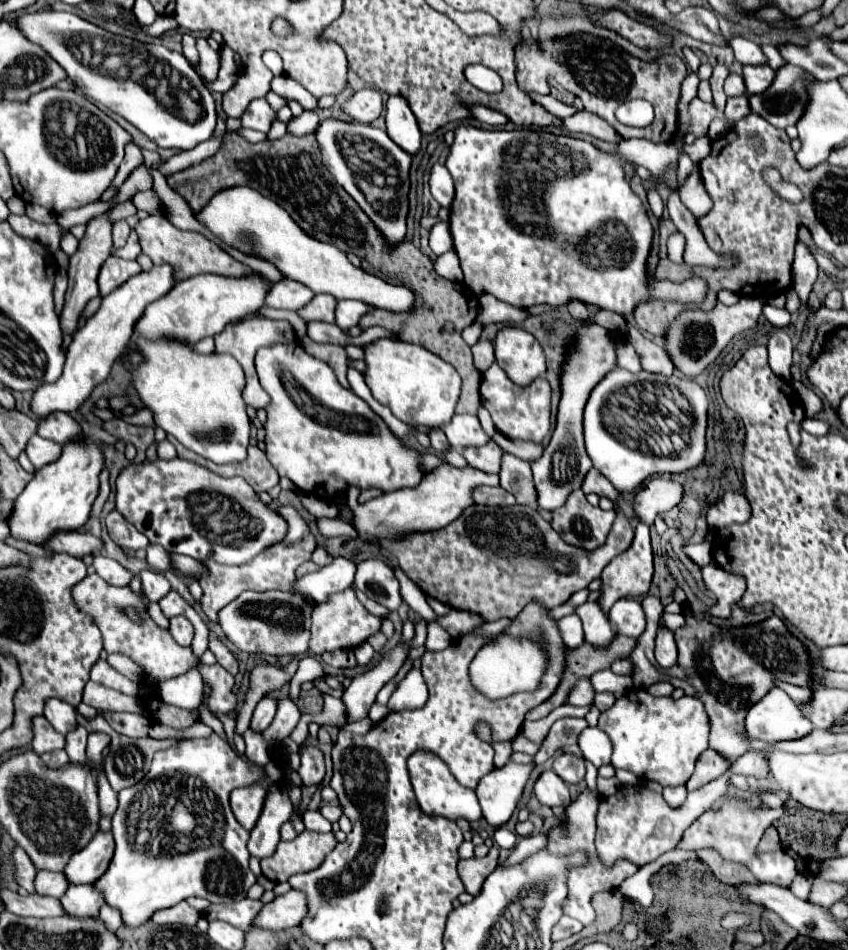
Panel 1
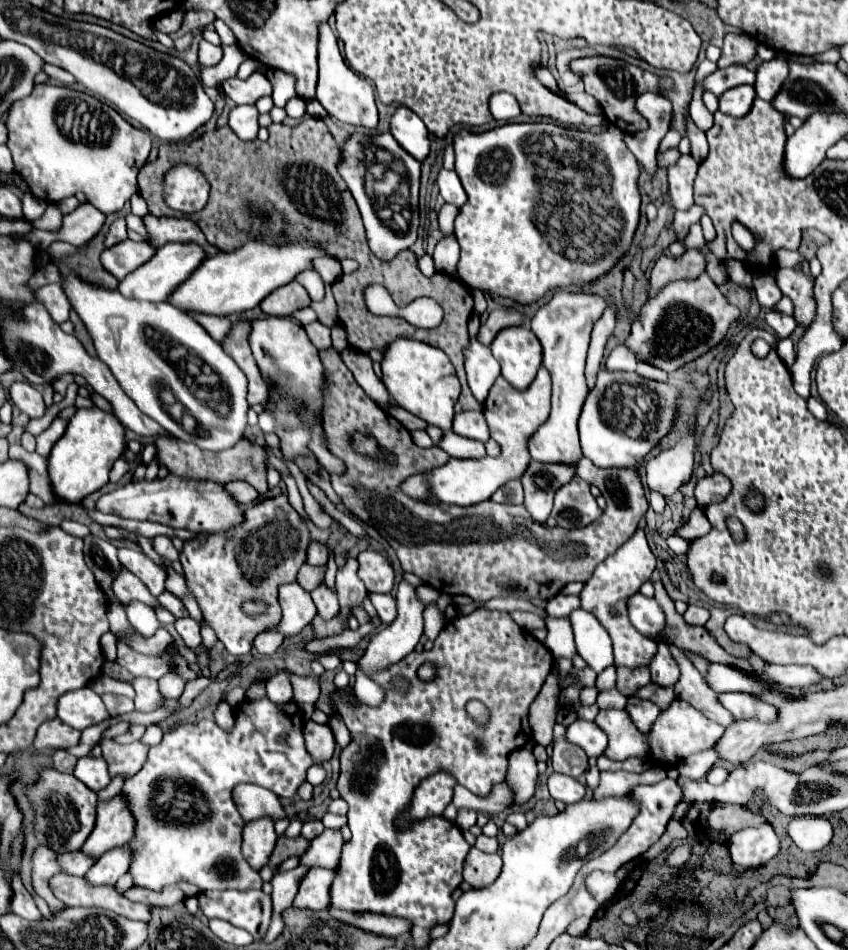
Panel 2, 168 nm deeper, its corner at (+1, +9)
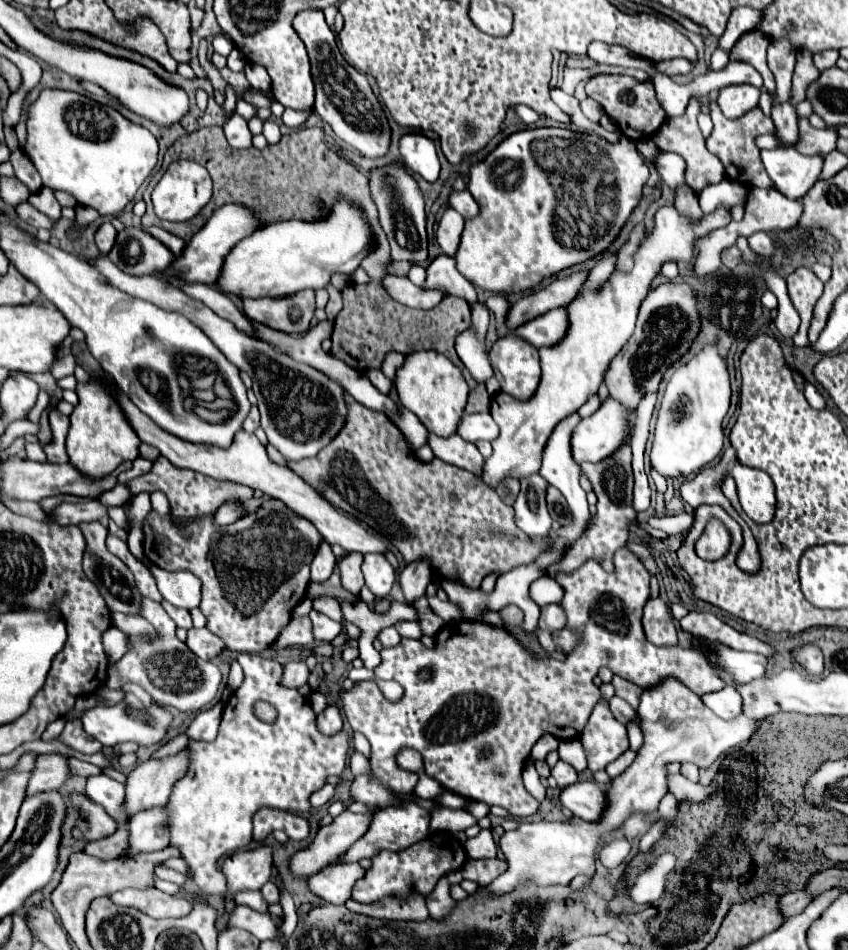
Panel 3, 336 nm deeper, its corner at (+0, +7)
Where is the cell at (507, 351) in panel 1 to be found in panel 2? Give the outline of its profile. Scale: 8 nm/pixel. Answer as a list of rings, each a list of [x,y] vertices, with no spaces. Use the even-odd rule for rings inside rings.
[[[524,326],[504,328],[492,342],[492,356],[502,368],[502,376],[516,388],[524,390],[532,384],[540,364],[542,348],[538,338]]]

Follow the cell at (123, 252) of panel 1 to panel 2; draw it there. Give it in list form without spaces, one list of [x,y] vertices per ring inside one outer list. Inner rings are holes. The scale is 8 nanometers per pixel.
[[[128,214],[128,216],[126,216],[126,224],[130,230],[136,230],[138,234],[142,234],[142,236],[148,240],[148,232],[146,232],[146,228],[144,228],[144,220],[142,220],[142,218],[138,218],[138,216],[134,216],[134,214]]]

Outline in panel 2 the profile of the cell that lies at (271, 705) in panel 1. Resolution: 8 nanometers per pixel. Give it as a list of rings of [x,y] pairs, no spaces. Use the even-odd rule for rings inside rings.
[[[282,668],[274,676],[266,680],[266,696],[274,704],[286,704],[292,700],[292,684],[290,684],[290,670]]]

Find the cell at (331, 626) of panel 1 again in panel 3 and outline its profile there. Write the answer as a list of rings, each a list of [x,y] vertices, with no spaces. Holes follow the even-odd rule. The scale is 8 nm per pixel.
[[[347,554],[339,560],[339,574],[341,584],[345,590],[349,590],[353,596],[359,596],[363,588],[363,574],[361,574],[361,562],[363,554]]]

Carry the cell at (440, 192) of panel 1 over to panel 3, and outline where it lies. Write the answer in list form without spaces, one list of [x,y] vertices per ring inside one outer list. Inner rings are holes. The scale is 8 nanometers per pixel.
[[[453,190],[453,192],[449,194],[449,206],[451,206],[453,210],[457,210],[459,214],[463,214],[463,218],[473,218],[473,216],[477,216],[477,212],[479,212],[477,202],[473,200],[473,196],[471,196],[467,190],[461,190],[461,192]]]

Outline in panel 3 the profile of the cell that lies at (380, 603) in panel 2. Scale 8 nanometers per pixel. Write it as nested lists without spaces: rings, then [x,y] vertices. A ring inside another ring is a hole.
[[[401,620],[395,624],[395,630],[403,636],[403,638],[415,638],[419,640],[421,638],[421,628],[417,622],[409,622],[409,620]]]

